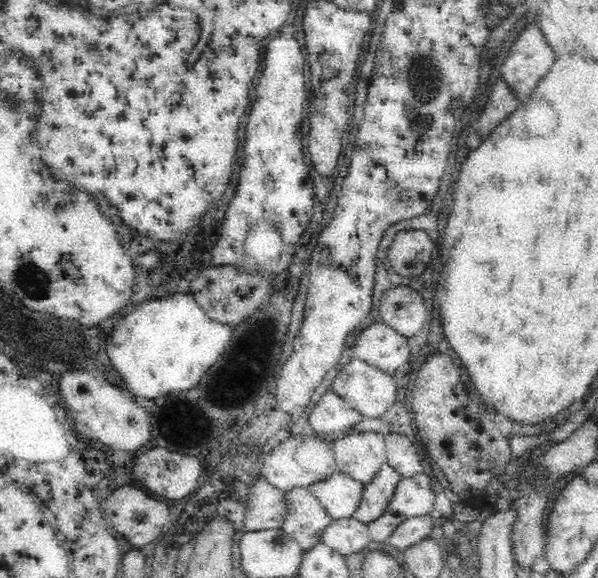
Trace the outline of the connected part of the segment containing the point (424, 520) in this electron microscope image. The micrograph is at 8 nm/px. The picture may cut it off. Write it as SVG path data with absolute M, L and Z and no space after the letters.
M431 513L410 516L395 527L387 543L401 551L409 548L414 542L422 541L430 536L433 523Z

